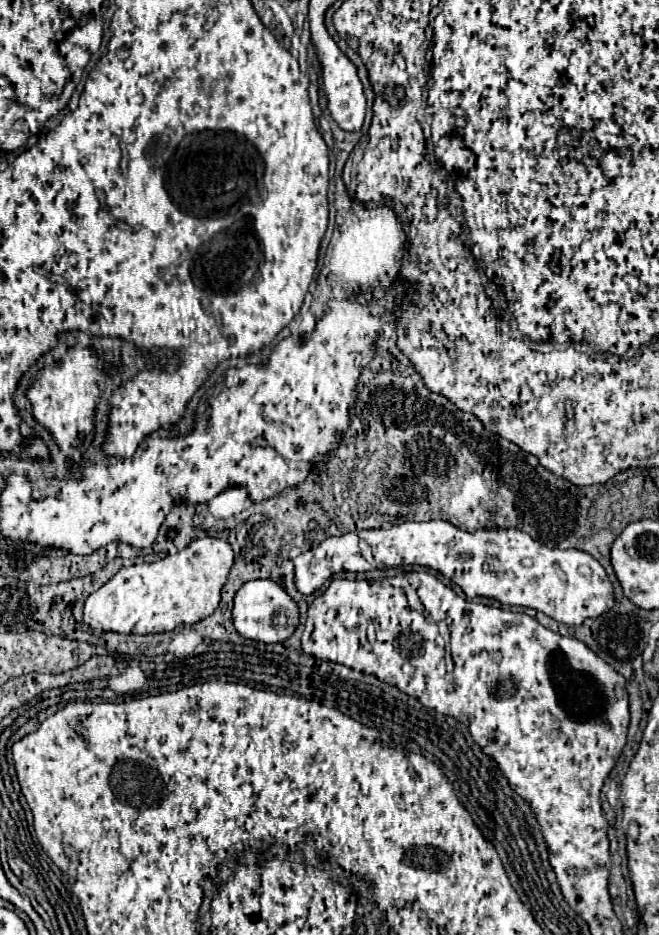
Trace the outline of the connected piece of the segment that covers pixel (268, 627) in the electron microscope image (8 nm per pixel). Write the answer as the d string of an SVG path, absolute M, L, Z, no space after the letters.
M254 579L254 581L246 581L236 591L232 621L236 631L246 639L254 639L262 643L280 643L294 633L294 629L300 623L300 615L296 603L288 597L288 593L278 583L274 583L272 579Z

